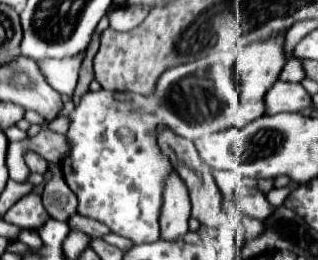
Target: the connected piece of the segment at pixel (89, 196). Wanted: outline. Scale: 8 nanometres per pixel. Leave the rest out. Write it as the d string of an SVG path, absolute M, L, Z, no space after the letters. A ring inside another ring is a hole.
M277 35L275 39L251 43L247 47L235 47L231 53L223 57L213 55L171 67L159 77L155 91L149 95L131 91L113 93L105 89L85 93L77 103L75 111L69 115L71 123L66 133L69 140L69 155L61 161L65 183L79 199L77 213L105 223L113 233L127 237L133 243L157 241L161 193L165 187L165 177L174 170L157 145L157 128L167 127L177 135L195 141L207 131L243 127L263 115L265 111L263 95L277 81L283 65L285 65L283 35Z

